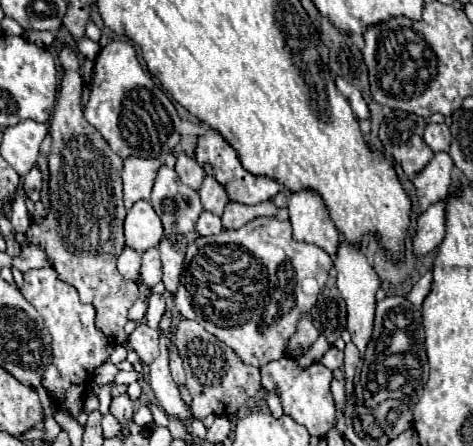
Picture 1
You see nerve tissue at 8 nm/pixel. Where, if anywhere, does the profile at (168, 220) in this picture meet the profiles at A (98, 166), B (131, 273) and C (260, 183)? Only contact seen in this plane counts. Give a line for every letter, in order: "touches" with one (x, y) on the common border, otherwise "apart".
A: apart
B: apart
C: apart

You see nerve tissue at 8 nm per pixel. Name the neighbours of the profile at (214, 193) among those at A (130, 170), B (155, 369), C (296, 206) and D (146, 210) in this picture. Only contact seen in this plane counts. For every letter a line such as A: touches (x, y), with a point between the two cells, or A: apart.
A: apart
B: apart
C: apart
D: apart

